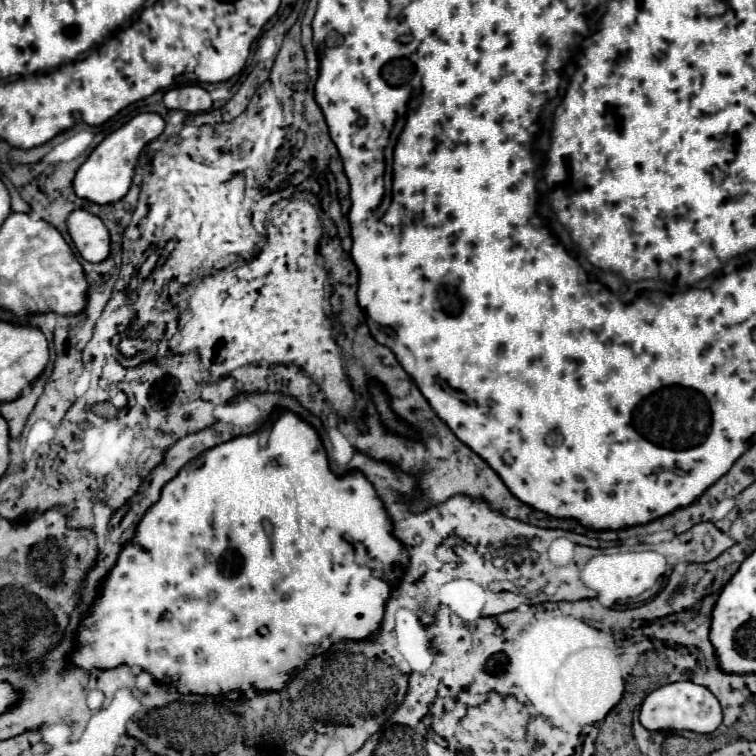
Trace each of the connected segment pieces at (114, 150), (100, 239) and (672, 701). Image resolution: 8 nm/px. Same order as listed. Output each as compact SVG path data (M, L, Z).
M140 113L134 119L130 119L126 125L122 125L118 131L110 133L78 169L78 173L74 177L76 195L82 199L88 199L92 203L98 203L98 205L108 205L108 203L120 201L130 189L134 167L136 167L142 147L148 141L156 139L162 131L164 131L164 119L160 115Z
M74 211L68 217L68 233L86 261L100 263L110 255L110 235L100 217L88 211Z
M689 680L670 683L652 691L644 699L640 713L640 723L650 731L690 729L696 733L712 733L721 724L722 719L722 708L716 697L706 687Z

